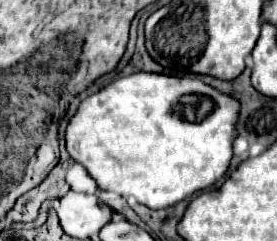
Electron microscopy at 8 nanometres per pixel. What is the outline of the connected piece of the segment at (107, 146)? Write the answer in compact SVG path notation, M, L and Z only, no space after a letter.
M139 71L115 79L113 83L99 89L79 105L77 113L65 129L65 147L69 157L87 169L87 173L95 179L101 191L113 191L123 197L135 197L141 205L147 205L149 209L165 209L181 199L191 197L201 189L207 189L219 177L223 177L233 157L231 145L237 115L239 103L233 97L219 93L217 89L205 85L199 79Z

